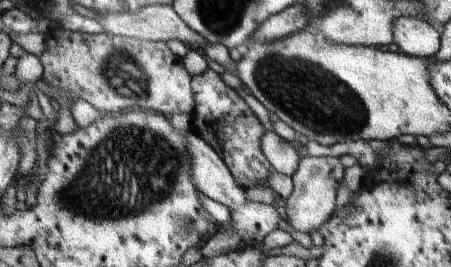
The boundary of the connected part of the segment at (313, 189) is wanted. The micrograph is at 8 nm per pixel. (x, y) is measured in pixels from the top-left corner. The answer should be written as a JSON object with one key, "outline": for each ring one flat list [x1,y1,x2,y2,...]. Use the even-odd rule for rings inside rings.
{"outline":[[338,157,301,158,297,171,292,175,294,190,286,201,286,213,291,227,296,231,308,233,315,242,319,240,319,229,334,213,337,188,342,183,344,165]]}

